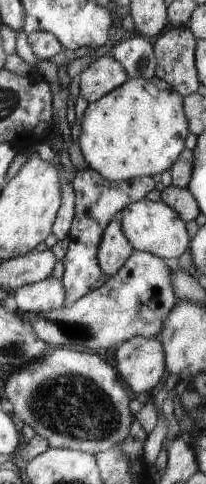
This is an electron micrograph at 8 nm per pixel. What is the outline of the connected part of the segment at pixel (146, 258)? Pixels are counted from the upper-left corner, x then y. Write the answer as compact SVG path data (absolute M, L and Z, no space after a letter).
M135 251L129 260L122 266L115 276L109 277L105 285L91 291L85 297L81 297L70 307L61 307L50 310L48 313L23 313L18 311L20 317L31 323L37 335L43 342L49 343L54 347L70 347L76 351L88 350L95 353L96 350L111 350L125 344L133 337L143 337L144 339L155 339L157 334L162 332L166 318L177 304L177 297L174 293L173 277L171 269L161 257Z

